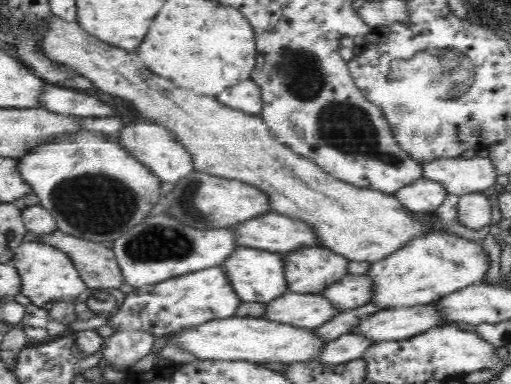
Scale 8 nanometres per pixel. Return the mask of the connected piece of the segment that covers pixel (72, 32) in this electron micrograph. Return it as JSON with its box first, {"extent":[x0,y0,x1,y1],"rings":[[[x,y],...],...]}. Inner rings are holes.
{"extent":[42,17,425,263],"rings":[[[56,17],[50,33],[46,35],[42,44],[44,44],[45,52],[51,58],[76,68],[82,75],[90,78],[96,88],[110,95],[120,95],[122,99],[134,101],[136,109],[146,119],[154,119],[158,123],[164,123],[166,127],[174,129],[178,133],[178,140],[187,145],[190,152],[194,153],[194,169],[202,169],[202,171],[220,177],[232,177],[260,186],[272,195],[274,212],[301,217],[306,221],[313,222],[317,225],[318,232],[321,233],[321,245],[348,256],[350,261],[370,260],[374,263],[402,245],[411,235],[421,232],[425,227],[424,223],[404,208],[393,194],[379,192],[375,189],[358,188],[352,184],[346,185],[346,181],[326,173],[304,156],[298,156],[293,149],[279,142],[272,135],[268,124],[260,115],[246,114],[230,109],[218,101],[214,101],[214,97],[198,97],[190,91],[176,89],[170,81],[150,73],[150,69],[146,69],[146,65],[142,65],[142,61],[136,53],[126,53],[124,49],[110,47],[107,43],[90,35],[79,24],[66,23]]]}

